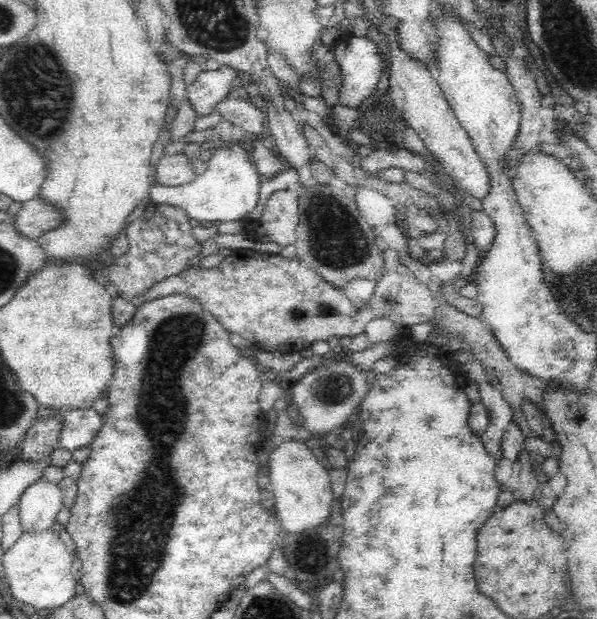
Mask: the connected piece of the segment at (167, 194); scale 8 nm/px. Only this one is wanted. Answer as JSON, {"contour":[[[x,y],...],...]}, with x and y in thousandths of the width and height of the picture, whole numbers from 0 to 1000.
{"contour":[[[399,223],[389,229],[358,228],[352,233],[358,239],[355,252],[348,258],[348,271],[337,281],[328,281],[322,294],[295,299],[295,300],[265,300],[255,299],[248,313],[255,326],[261,330],[290,333],[313,342],[317,352],[335,355],[335,359],[405,359],[412,355],[412,346],[419,346],[432,323],[436,323],[436,279],[424,265],[424,257],[419,252],[420,237],[412,226]]]}

